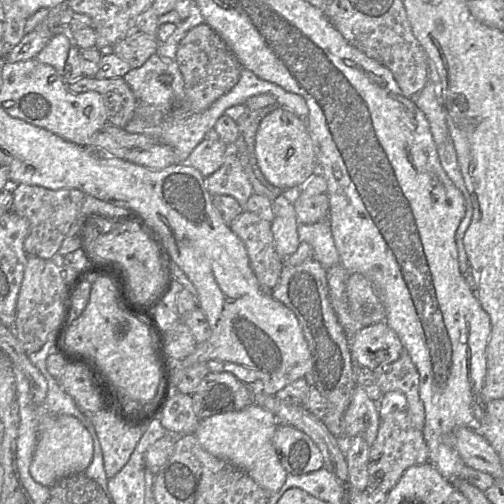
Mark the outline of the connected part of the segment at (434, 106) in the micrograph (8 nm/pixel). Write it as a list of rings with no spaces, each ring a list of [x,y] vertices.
[[[429,77],[425,86],[409,98],[425,114],[435,144],[444,143],[449,138],[449,129],[438,92],[438,83]]]

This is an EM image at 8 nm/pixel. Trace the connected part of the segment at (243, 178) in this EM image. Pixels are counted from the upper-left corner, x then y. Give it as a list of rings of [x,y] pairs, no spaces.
[[[228,144],[225,161],[214,173],[205,178],[205,186],[211,196],[229,195],[245,209],[249,197],[254,193],[234,144]]]

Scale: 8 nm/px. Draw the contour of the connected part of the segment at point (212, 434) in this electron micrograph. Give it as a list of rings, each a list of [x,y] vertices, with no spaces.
[[[251,404],[239,411],[219,413],[200,420],[194,435],[207,452],[246,472],[269,498],[283,486],[287,476],[273,445],[278,424],[270,411]]]

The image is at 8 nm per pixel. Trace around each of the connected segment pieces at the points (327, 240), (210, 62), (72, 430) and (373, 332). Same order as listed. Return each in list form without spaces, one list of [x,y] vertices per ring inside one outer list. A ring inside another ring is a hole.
[[[328,220],[313,224],[299,223],[298,236],[300,242],[310,244],[313,258],[320,262],[325,269],[340,263]]]
[[[205,22],[187,32],[178,45],[176,58],[184,79],[186,99],[193,113],[208,109],[228,93],[239,81],[242,70],[242,65],[225,41]]]
[[[43,414],[38,425],[36,447],[30,464],[32,478],[52,487],[59,480],[84,473],[92,461],[94,444],[89,431],[75,417],[66,414]]]
[[[385,321],[359,329],[349,348],[355,365],[370,369],[390,365],[405,352],[398,335]]]

